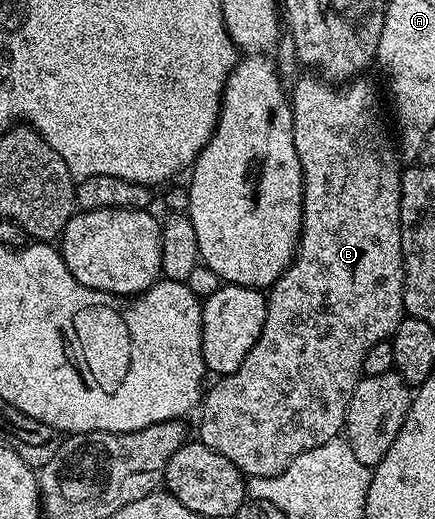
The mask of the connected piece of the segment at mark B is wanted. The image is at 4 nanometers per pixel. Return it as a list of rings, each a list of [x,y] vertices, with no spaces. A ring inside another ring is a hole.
[[[319,76],[302,77],[290,89],[294,151],[298,151],[304,172],[300,244],[292,264],[270,287],[266,323],[254,347],[238,371],[213,380],[216,382],[211,382],[202,397],[204,414],[198,440],[218,455],[226,455],[248,477],[278,475],[302,451],[341,436],[348,404],[364,376],[366,351],[374,343],[389,340],[405,316],[400,238],[402,165],[393,138],[388,138],[376,110],[376,89],[365,79],[329,83]]]

